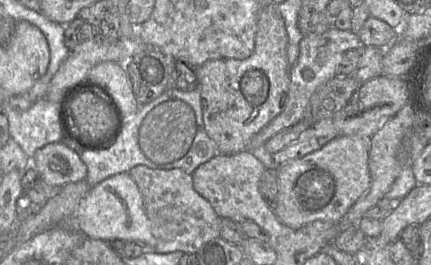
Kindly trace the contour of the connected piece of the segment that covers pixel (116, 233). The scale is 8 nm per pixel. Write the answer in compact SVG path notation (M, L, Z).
M128 172L113 175L92 186L77 208L75 222L85 237L103 241L130 240L141 243L148 249L154 249L156 243L143 197Z

